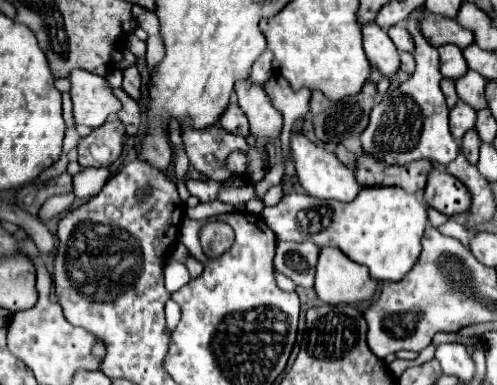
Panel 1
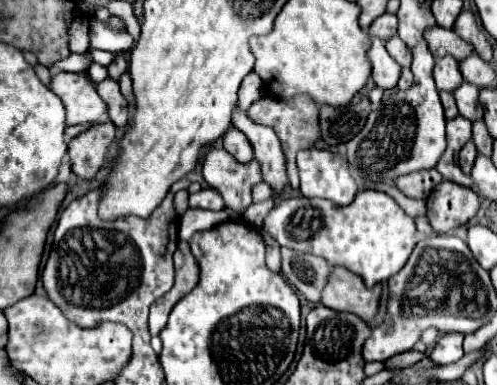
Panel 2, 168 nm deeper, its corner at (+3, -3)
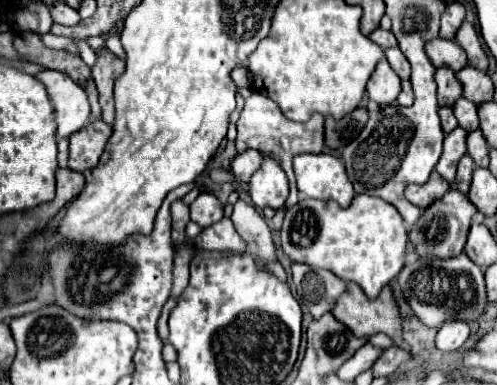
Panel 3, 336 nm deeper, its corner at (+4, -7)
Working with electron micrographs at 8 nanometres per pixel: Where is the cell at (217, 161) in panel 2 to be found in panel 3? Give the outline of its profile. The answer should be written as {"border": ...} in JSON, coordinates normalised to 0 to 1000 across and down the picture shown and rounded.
{"border":[[[479,517],[471,527],[471,548],[467,548],[463,569],[467,569],[475,600],[483,605],[483,616],[499,631],[503,662],[511,673],[527,673],[527,678],[555,673],[543,595],[535,584],[531,564],[515,548],[515,538],[507,538],[491,517]]]}

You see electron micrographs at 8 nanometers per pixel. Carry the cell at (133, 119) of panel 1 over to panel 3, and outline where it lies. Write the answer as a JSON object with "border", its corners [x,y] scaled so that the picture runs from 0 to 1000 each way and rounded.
{"border":[[[213,122],[197,127],[193,143],[197,143],[197,164],[185,174],[185,200],[201,242],[205,309],[217,325],[225,325],[229,319],[229,210],[237,195],[249,190],[249,164],[233,153]]]}

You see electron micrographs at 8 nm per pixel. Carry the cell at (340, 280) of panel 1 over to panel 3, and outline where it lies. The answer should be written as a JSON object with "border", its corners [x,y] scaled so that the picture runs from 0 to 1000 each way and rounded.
{"border":[[[700,735],[692,766],[684,766],[684,777],[676,782],[668,818],[676,829],[684,829],[700,855],[708,855],[716,875],[748,875],[753,865],[777,865],[789,886],[797,886],[797,896],[805,896],[805,901],[817,896],[809,870],[805,870],[805,813],[801,813],[801,797],[793,787],[785,745],[773,745],[757,777],[740,777],[732,766],[732,756],[724,751],[724,740]]]}

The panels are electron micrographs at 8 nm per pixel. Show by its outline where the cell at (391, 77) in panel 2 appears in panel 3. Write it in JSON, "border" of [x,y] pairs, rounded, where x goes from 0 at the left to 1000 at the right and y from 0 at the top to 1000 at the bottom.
{"border":[[[769,153],[740,210],[740,247],[761,273],[785,273],[797,262],[801,242],[805,242],[805,200],[789,184],[781,158]]]}

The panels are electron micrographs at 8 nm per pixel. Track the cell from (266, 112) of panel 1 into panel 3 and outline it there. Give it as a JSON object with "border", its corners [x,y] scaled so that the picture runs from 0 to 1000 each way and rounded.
{"border":[[[527,397],[527,434],[503,465],[507,532],[519,543],[563,543],[579,517],[579,465],[547,403]]]}

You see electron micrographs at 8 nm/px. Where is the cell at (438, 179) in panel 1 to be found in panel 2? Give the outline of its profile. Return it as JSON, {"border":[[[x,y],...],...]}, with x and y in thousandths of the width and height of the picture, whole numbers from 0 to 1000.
{"border":[[[887,470],[859,517],[859,569],[879,610],[936,584],[964,543],[964,506],[948,486]]]}

